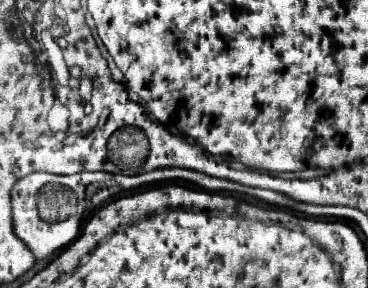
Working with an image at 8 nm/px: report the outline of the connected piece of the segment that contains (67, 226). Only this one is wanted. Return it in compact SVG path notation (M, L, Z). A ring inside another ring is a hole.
M154 169L142 175L114 175L114 173L76 173L76 175L52 175L52 173L30 173L28 177L20 179L14 189L12 189L12 223L14 223L14 233L24 245L30 249L34 259L46 259L54 255L58 249L70 245L82 229L82 221L94 213L104 201L110 197L118 197L126 191L138 189L138 187L148 187L154 183L162 181L188 181L194 183L206 191L232 191L232 193L246 193L256 199L262 199L266 203L278 205L278 207L290 207L294 211L302 211L306 215L314 217L324 217L324 205L310 205L310 203L300 203L290 199L284 193L270 191L270 189L256 189L256 187L246 187L234 181L210 177L206 173L198 173L192 169Z

